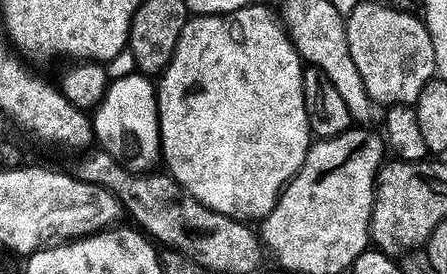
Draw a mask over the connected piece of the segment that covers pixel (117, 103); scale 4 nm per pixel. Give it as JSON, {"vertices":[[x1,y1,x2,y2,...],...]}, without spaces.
{"vertices":[[135,73,113,80,92,120,101,150,129,171,150,173,163,162,157,86,147,76]]}

